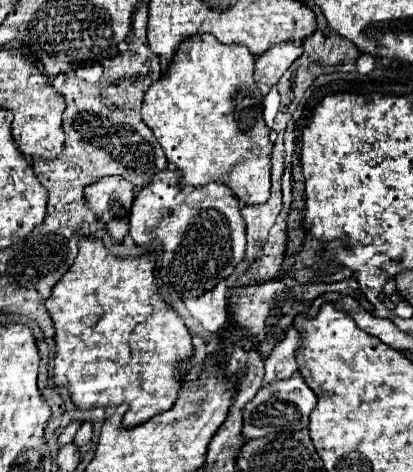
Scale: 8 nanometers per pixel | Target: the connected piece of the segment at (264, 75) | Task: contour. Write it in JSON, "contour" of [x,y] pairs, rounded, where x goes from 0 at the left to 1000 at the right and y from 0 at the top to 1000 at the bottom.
{"contour":[[[688,89],[654,97],[639,114],[620,123],[620,144],[615,144],[615,169],[634,195],[634,203],[649,199],[649,191],[683,165],[683,157],[702,144],[702,136],[731,114],[731,93],[726,89]]]}

